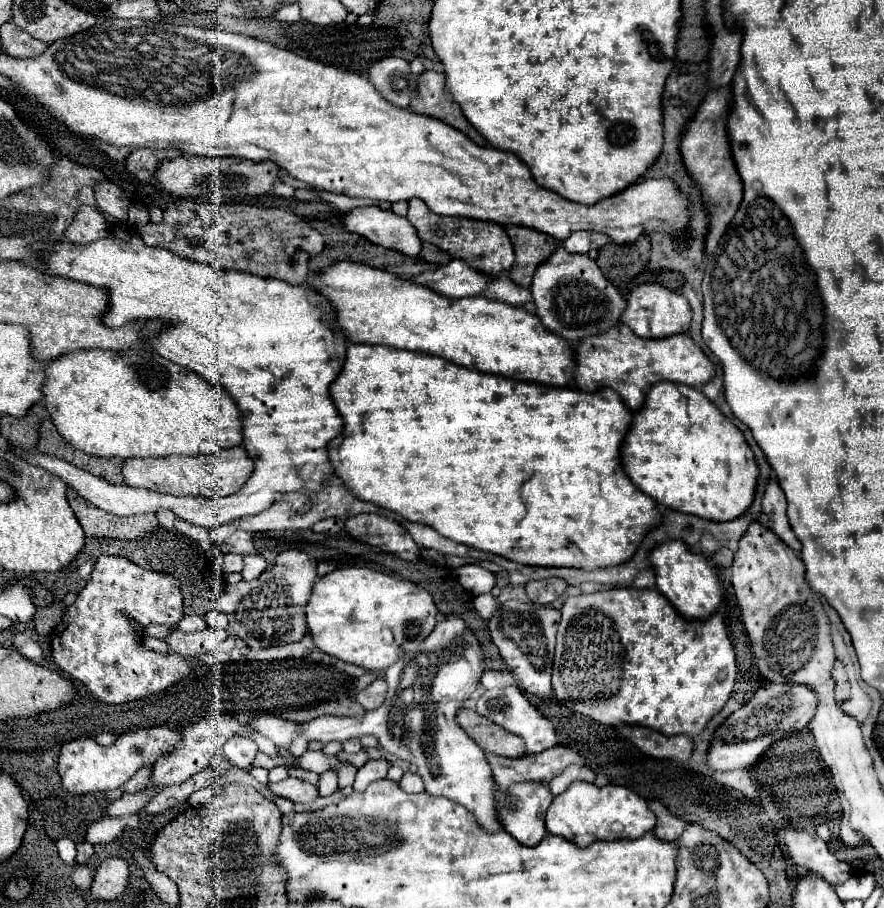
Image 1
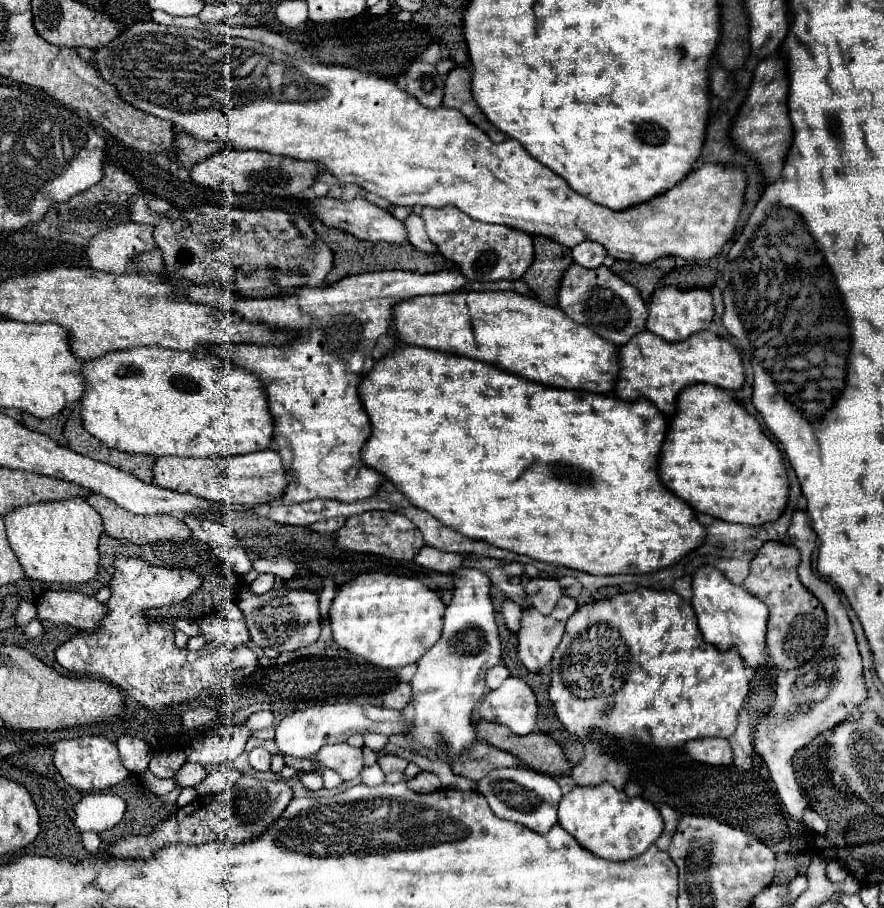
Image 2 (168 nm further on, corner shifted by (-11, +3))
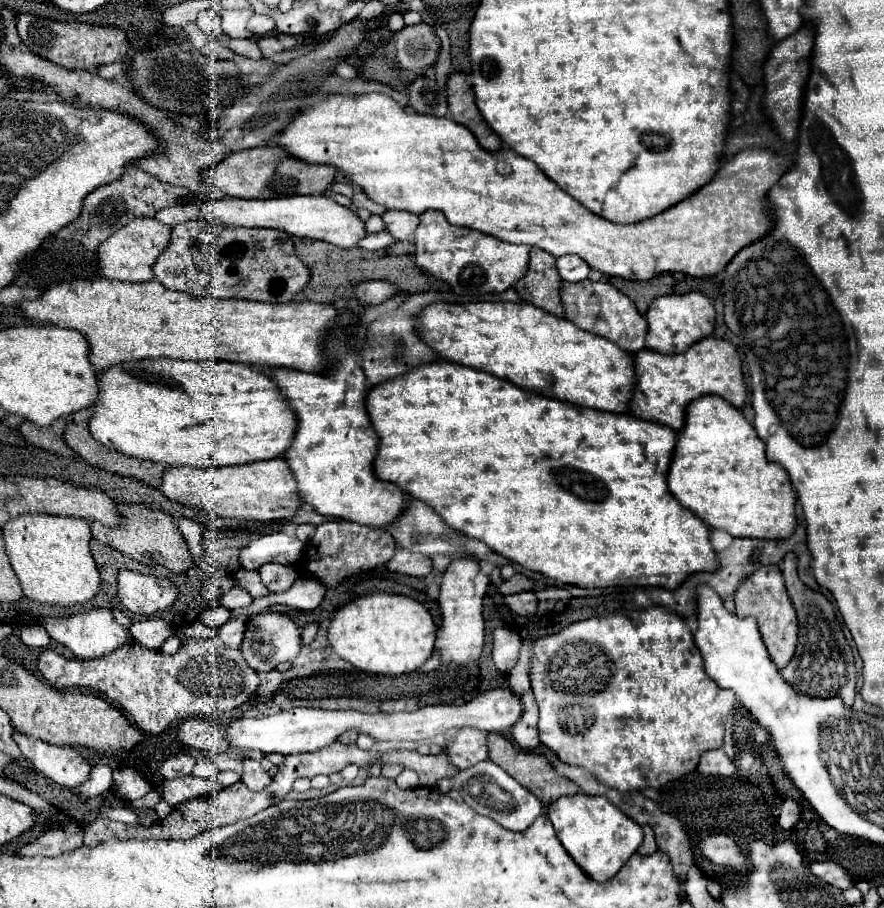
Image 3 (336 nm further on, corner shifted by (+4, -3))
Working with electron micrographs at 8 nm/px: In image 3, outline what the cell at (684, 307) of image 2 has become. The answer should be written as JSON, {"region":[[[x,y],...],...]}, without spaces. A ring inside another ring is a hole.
{"region":[[[683,294],[683,296],[661,296],[655,298],[647,310],[647,322],[649,322],[649,334],[645,340],[645,348],[659,352],[659,354],[681,354],[687,348],[691,348],[701,338],[707,338],[715,330],[715,308],[713,302],[699,294]]]}

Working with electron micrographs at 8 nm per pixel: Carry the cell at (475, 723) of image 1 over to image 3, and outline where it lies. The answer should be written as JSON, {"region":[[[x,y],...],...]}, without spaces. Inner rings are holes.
{"region":[[[491,734],[489,736],[489,760],[495,762],[497,766],[501,766],[505,772],[509,772],[523,788],[527,788],[531,794],[535,794],[545,806],[555,802],[561,796],[571,796],[579,792],[579,786],[575,782],[571,782],[569,778],[559,776],[553,766],[547,762],[545,756],[529,752],[529,750],[521,750],[517,744],[513,744],[511,740],[507,740],[501,734]]]}

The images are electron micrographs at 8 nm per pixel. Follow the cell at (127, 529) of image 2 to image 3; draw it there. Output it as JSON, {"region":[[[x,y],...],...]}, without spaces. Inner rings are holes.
{"region":[[[127,504],[127,506],[121,506],[119,510],[127,518],[125,524],[117,526],[117,528],[105,528],[99,522],[97,524],[93,522],[91,532],[93,532],[95,540],[99,540],[99,542],[103,542],[107,546],[113,546],[121,554],[131,556],[133,560],[143,562],[147,566],[177,564],[177,574],[183,574],[193,566],[191,564],[193,556],[191,556],[191,552],[187,548],[185,538],[181,536],[179,528],[177,528],[177,520],[175,518],[171,520],[171,514],[167,514],[163,510],[157,510],[157,508],[149,506],[149,504]]]}

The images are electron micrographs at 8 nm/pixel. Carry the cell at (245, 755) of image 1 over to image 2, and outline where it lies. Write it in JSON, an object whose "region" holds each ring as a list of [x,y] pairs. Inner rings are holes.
{"region":[[[254,748],[250,754],[248,754],[248,760],[250,760],[250,766],[254,770],[270,770],[270,752],[266,748]]]}

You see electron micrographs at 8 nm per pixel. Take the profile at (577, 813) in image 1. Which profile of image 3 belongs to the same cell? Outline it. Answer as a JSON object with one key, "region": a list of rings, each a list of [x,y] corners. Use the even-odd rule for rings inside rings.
{"region":[[[563,796],[549,806],[549,818],[567,854],[595,882],[607,882],[613,878],[643,842],[641,826],[621,814],[621,810],[617,810],[617,806],[613,806],[605,796]]]}

